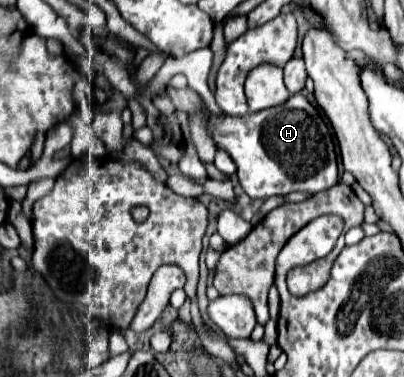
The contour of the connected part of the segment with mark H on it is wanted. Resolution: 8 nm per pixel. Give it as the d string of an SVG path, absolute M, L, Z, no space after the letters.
M291 95L285 105L277 105L275 109L263 109L259 113L247 113L243 117L231 115L213 115L207 111L207 133L215 141L217 149L227 151L227 155L237 165L237 177L243 191L251 199L267 199L273 195L289 195L293 191L311 191L319 193L333 187L339 181L337 175L337 157L333 139L319 111L301 95Z

